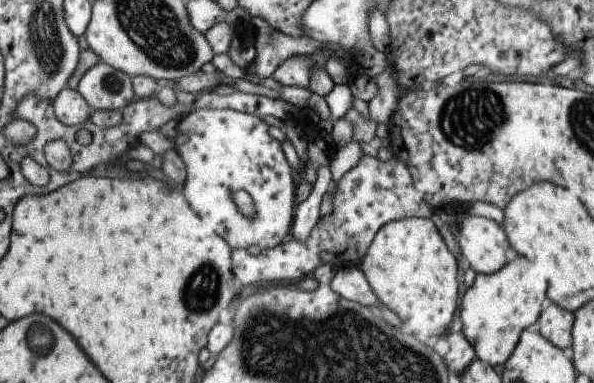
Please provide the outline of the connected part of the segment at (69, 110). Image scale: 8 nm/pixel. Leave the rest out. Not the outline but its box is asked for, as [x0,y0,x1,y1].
[52,87,94,126]

